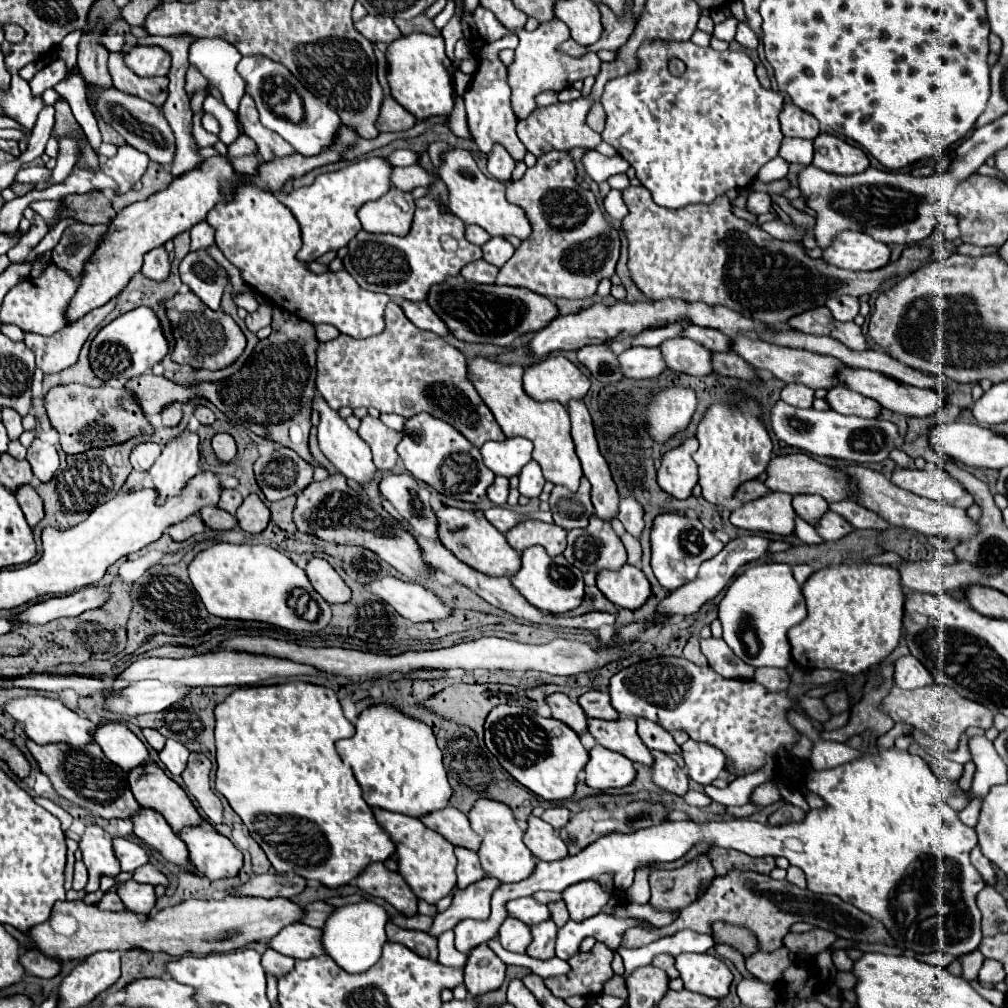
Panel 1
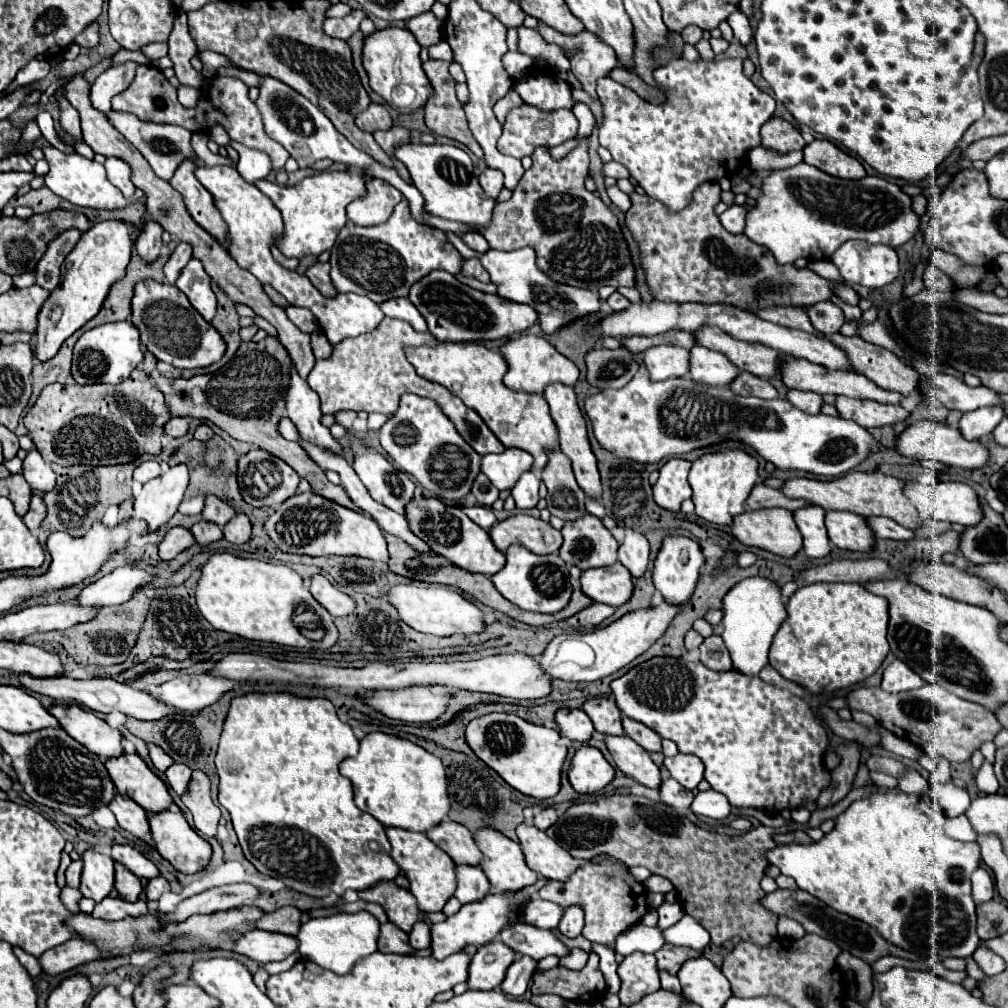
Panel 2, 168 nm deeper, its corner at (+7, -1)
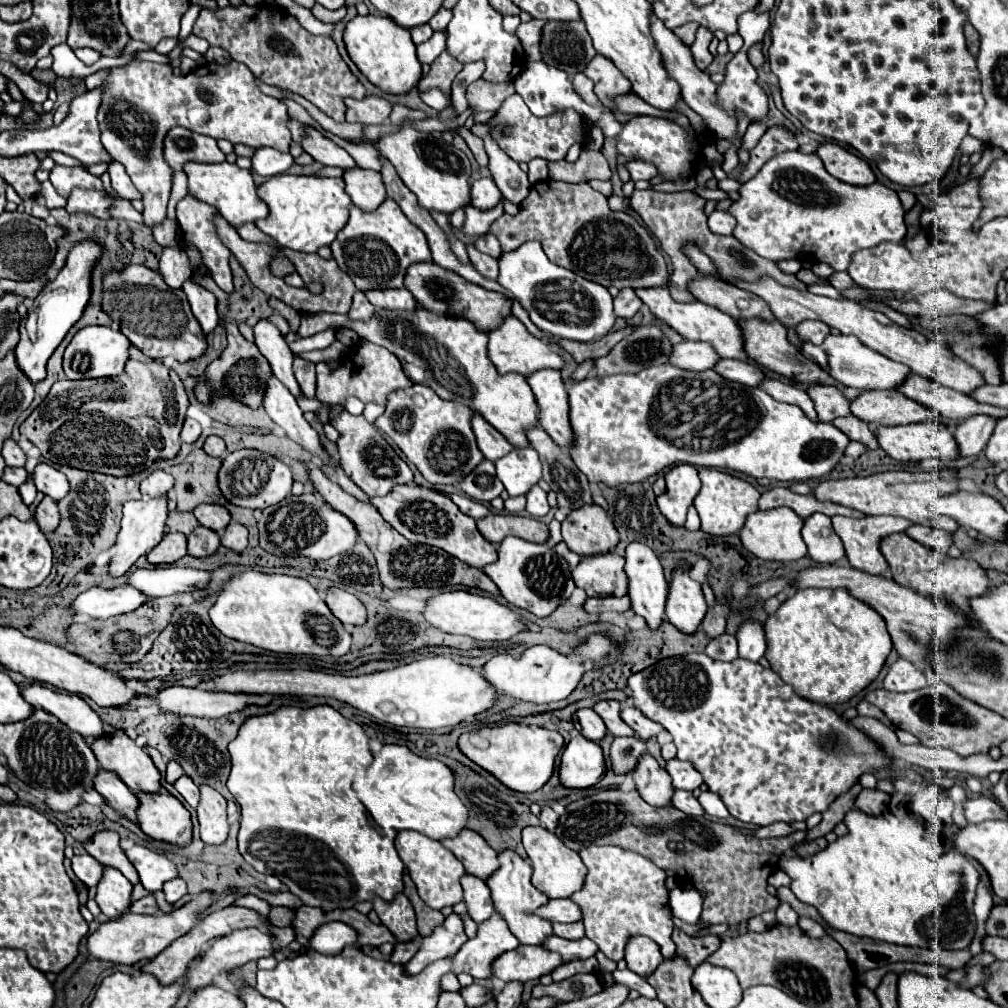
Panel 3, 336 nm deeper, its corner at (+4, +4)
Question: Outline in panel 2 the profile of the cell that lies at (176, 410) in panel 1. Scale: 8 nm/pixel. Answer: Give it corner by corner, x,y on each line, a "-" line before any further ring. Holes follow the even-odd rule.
172,418
164,428
166,428
166,434
168,434
168,436
180,438
180,436
184,436
184,434
188,432
190,422
188,422
188,418

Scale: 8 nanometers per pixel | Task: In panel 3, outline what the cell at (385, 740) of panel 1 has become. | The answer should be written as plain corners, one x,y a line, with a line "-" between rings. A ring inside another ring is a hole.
383,745
373,753
373,763
353,781
353,791
383,829
413,829
431,839
455,837
467,821
467,809
453,791
451,769
431,757
411,751
407,745

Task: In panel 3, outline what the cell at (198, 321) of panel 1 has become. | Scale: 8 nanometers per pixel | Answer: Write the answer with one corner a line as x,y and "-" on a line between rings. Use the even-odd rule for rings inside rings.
129,265
123,271
111,271
103,277
103,309
117,321
127,339
151,359
173,357
179,363
199,359
207,349
207,337
195,319
183,293
171,291
159,271
143,265

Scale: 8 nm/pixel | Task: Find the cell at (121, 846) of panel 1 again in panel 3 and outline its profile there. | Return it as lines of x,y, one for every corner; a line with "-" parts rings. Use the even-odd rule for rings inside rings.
133,845
131,849
125,851
125,855
135,865
137,873
141,877
141,885
147,891
157,891
157,889
163,887
165,881
177,877
175,865
165,855
155,853
151,849
147,849
147,847

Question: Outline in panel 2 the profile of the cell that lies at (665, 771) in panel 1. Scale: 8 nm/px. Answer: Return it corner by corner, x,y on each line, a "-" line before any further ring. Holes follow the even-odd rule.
666,778
660,786
660,800
672,808
676,808
678,812
684,812
690,808
694,794
686,788
680,788
680,784
676,784
676,780

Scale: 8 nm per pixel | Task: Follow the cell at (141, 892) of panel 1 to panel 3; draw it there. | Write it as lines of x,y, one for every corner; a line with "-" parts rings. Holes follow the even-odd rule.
99,831
85,843
85,849
99,863
119,869
133,885
139,883
139,875
135,875
135,867
131,867
131,861
125,857
123,849
119,847
119,835
117,833

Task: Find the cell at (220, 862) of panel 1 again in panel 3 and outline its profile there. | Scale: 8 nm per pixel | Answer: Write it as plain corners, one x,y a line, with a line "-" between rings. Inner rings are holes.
167,791
135,793
139,797
139,827
151,839
187,847
193,839
193,823
189,811
179,799

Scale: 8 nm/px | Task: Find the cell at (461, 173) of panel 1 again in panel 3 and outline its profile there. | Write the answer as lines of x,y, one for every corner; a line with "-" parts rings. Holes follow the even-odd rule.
403,125
395,135
391,133
381,137
377,147
379,153
395,165
403,183
417,195
419,205
427,211
451,215
471,205
471,163
461,149
437,139
431,133
419,133
411,125

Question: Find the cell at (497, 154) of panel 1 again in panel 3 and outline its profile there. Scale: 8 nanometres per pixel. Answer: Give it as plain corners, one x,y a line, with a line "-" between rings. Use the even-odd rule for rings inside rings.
483,177
473,181
471,187
471,205
477,209
491,209
501,201
501,191
495,187
495,181
491,177

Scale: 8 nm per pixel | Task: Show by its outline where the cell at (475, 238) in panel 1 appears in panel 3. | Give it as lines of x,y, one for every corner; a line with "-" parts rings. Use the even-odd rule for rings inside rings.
485,233
485,235
477,237
475,247
477,247
481,253
487,253
487,255
491,255
491,257
495,257
495,259
501,255
499,241
497,241
497,237
495,237
495,235
491,235
491,233

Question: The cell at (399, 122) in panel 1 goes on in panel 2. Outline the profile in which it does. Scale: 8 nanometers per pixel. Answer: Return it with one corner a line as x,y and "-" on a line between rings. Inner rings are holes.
370,104
364,112
356,116
356,126
364,132
376,132
376,130
390,130
392,128
392,118
388,110
382,104

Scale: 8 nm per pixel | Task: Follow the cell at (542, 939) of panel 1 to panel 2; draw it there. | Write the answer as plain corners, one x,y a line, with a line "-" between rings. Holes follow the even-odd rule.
530,956
518,958
516,964
512,964
512,968
508,968
506,978
500,984
502,992
506,992
510,996
522,996
528,990
528,982
534,974
534,966
536,966
536,960
532,960

